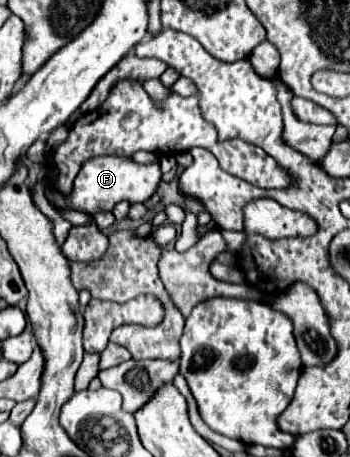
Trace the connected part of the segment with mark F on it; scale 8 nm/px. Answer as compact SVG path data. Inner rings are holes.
M61 125L55 131L51 131L51 135L47 139L47 147L45 147L44 161L46 164L46 174L44 177L45 197L49 203L57 205L59 209L73 209L73 211L83 211L89 215L101 213L101 211L113 211L113 207L119 201L129 201L133 203L143 203L147 201L159 187L161 183L161 169L159 163L151 163L151 165L139 165L131 159L125 157L94 157L91 158L81 167L75 183L73 183L73 191L69 195L62 195L53 185L57 176L53 163L53 153L67 139L69 135L69 125ZM49 165L51 167L49 173ZM49 178L49 180L48 180Z

